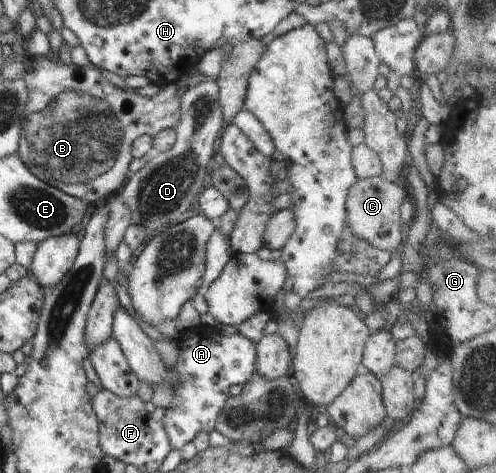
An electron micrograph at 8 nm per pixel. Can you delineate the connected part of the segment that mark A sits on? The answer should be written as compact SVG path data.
M184 330L179 333L181 337L175 338L175 342L180 349L179 357L176 361L175 372L177 372L177 384L179 387L173 388L173 406L166 408L166 415L162 418L161 424L167 432L167 438L171 442L172 450L181 450L189 441L195 440L199 432L211 432L215 429L215 423L225 401L229 397L229 388L235 384L245 384L255 372L257 372L257 348L255 343L245 338L243 334L237 332L230 336L215 334L215 332L193 332Z

